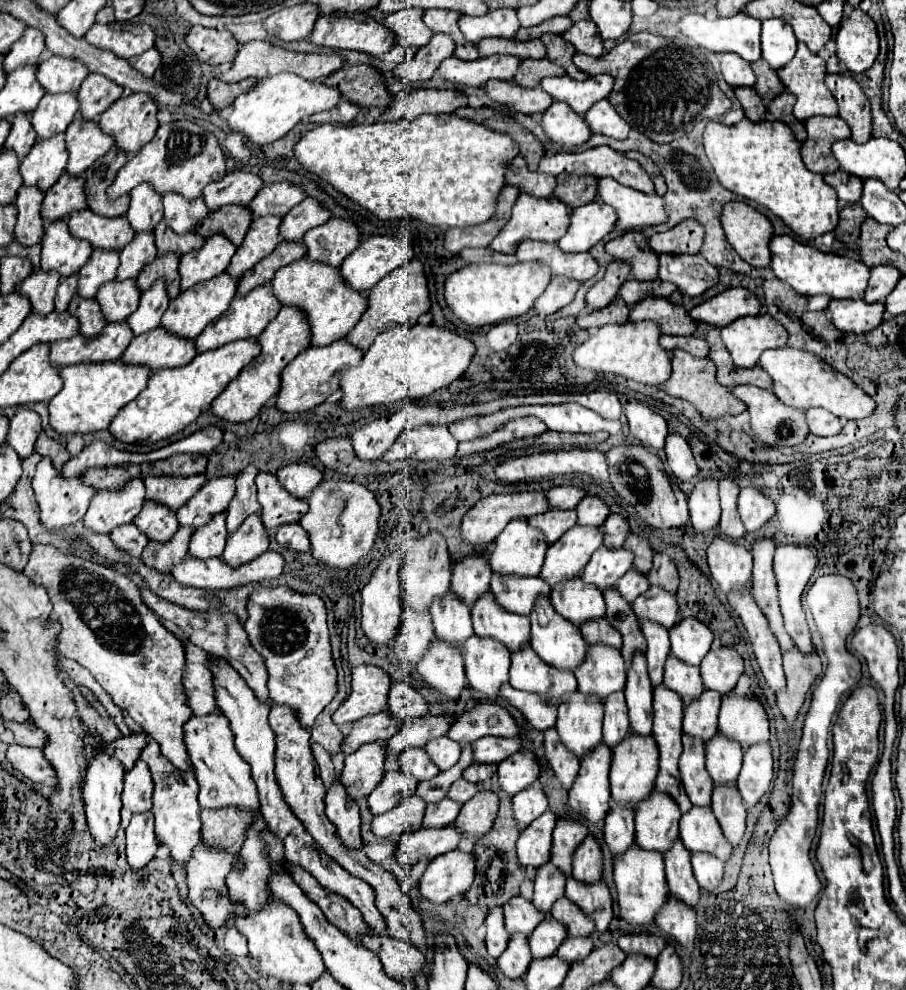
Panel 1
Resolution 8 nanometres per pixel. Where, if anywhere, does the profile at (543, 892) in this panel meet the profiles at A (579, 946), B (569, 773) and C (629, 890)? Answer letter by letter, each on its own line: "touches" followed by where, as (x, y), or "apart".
A: apart
B: apart
C: apart

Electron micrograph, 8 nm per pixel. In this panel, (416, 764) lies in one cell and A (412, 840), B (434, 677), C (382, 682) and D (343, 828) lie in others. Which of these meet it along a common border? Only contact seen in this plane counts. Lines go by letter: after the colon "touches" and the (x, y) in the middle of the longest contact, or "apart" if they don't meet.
A: apart
B: apart
C: apart
D: apart

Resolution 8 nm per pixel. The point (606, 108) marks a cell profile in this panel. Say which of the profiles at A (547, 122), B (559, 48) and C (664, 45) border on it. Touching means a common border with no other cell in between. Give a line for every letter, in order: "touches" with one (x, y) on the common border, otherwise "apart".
A: touches (587, 123)
B: apart
C: touches (618, 113)

